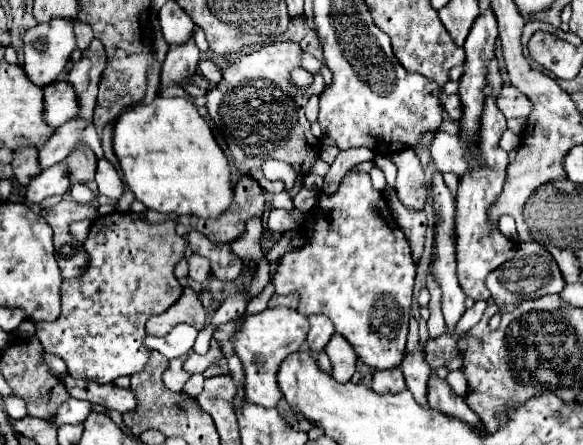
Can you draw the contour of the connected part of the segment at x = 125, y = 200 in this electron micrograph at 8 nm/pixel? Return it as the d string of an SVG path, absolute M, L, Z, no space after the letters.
M124 181L124 186L125 186L124 194L120 198L120 200L115 208L117 212L122 212L122 213L130 211L130 205L133 202L133 200L135 199L134 194L128 188L125 181Z

